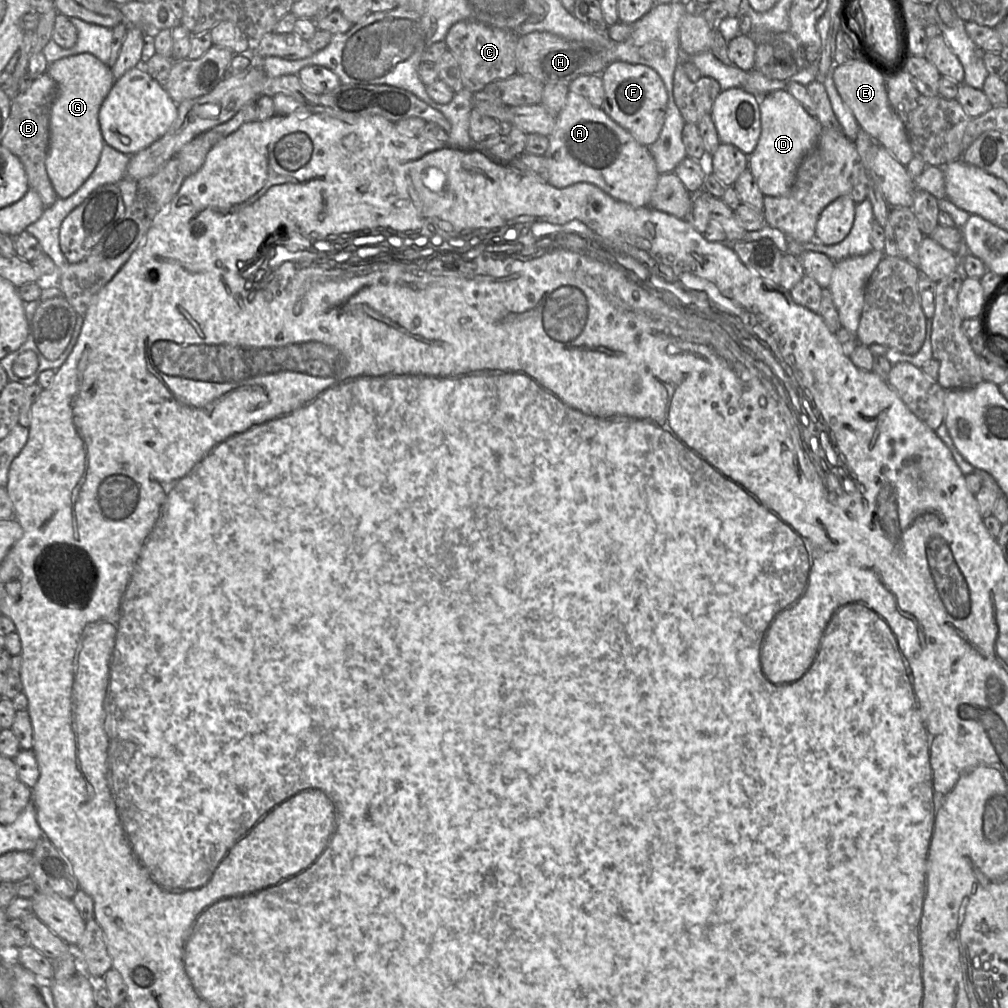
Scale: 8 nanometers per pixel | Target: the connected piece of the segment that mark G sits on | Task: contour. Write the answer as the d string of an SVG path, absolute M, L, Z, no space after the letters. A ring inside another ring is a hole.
M88 53L57 60L48 65L46 73L57 84L57 96L50 115L46 170L58 197L67 198L83 185L99 162L105 145L99 125L99 110L114 84L114 77L106 64Z

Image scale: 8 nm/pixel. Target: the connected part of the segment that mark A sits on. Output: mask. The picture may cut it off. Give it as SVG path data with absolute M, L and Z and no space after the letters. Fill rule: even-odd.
M569 89L567 99L562 110L557 114L556 121L552 132L548 135L548 147L544 154L548 164L548 183L556 188L566 188L576 184L587 184L592 185L608 196L624 202L633 207L648 207L651 200L652 193L656 187L659 173L656 169L656 164L653 156L651 155L648 147L639 143L627 130L622 128L613 119L611 119L600 107L593 106L587 99L582 95L575 93Z

